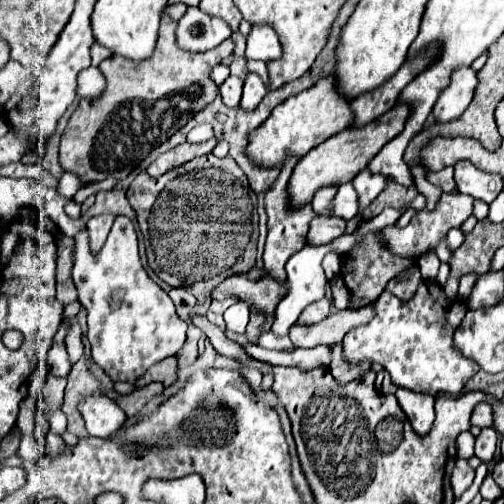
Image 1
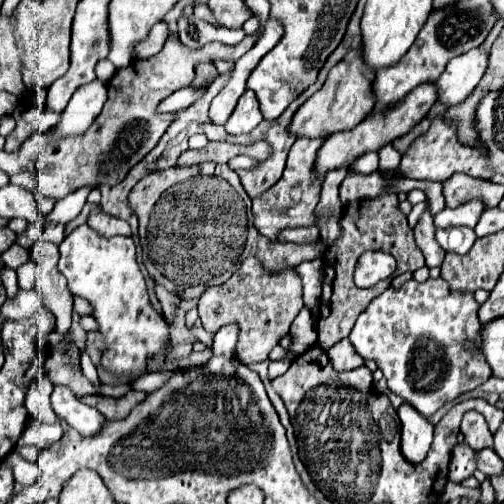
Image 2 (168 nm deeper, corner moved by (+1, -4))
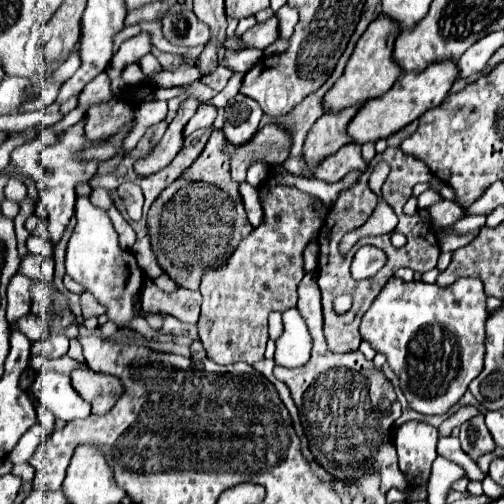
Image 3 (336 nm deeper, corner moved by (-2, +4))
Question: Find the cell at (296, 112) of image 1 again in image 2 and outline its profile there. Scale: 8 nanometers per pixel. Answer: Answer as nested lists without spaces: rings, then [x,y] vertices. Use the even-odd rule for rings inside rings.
[[[359,48],[351,50],[339,64],[335,64],[335,68],[331,68],[321,90],[315,92],[309,100],[305,100],[305,104],[293,114],[289,132],[305,138],[325,138],[329,134],[355,128],[361,120],[369,116],[373,108],[373,98],[371,98],[373,78],[375,78],[373,72],[369,72],[363,64],[361,50]]]

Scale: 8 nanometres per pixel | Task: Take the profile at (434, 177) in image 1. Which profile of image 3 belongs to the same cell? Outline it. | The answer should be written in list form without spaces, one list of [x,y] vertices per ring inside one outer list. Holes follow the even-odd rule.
[[[442,200],[440,204],[430,208],[432,222],[436,222],[436,228],[448,228],[448,224],[454,224],[456,220],[462,220],[466,214],[454,200]]]

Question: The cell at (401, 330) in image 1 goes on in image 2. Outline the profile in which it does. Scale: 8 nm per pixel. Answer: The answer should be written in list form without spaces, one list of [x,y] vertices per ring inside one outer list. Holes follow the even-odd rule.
[[[429,278],[425,282],[409,280],[403,288],[393,290],[387,288],[381,296],[377,296],[357,318],[349,340],[355,344],[355,350],[359,356],[373,358],[383,372],[387,386],[401,396],[405,402],[409,402],[415,410],[419,410],[425,418],[429,418],[435,410],[439,410],[443,404],[453,402],[463,392],[475,390],[481,386],[489,376],[491,368],[481,356],[473,356],[463,348],[463,340],[477,340],[481,322],[477,318],[479,304],[475,302],[473,294],[461,294],[449,290],[449,284],[445,280]]]

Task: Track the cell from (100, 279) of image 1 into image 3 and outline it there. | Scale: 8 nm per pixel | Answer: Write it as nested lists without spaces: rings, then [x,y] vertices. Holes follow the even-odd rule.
[[[78,196],[74,214],[76,228],[66,250],[66,274],[92,292],[94,298],[108,308],[106,314],[112,322],[124,324],[136,316],[134,294],[138,294],[142,288],[142,270],[138,268],[134,254],[120,248],[118,234],[104,210],[96,208],[86,196]]]

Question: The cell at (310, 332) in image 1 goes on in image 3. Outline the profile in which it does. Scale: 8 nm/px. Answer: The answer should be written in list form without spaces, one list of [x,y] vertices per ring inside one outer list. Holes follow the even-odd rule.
[[[271,312],[268,318],[269,338],[276,341],[283,332],[282,314]]]

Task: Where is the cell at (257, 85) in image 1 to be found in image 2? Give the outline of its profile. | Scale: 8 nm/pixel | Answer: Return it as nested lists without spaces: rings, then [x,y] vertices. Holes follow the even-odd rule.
[[[245,90],[245,94],[239,98],[239,104],[237,104],[235,112],[231,114],[229,122],[225,124],[225,130],[229,134],[247,134],[261,120],[263,120],[263,116],[261,116],[255,92],[253,90]]]

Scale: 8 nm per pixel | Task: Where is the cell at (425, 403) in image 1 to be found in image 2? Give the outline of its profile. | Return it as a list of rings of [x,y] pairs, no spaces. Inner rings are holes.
[[[403,402],[397,412],[401,418],[401,452],[409,462],[417,464],[427,456],[433,442],[433,424],[411,404]]]

